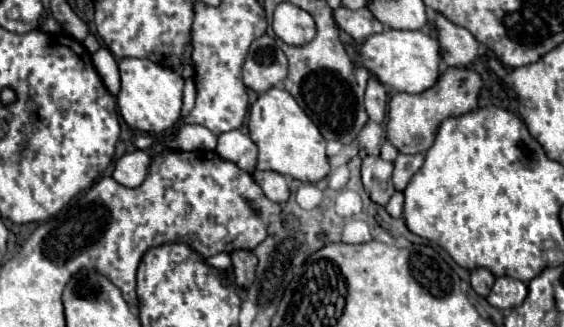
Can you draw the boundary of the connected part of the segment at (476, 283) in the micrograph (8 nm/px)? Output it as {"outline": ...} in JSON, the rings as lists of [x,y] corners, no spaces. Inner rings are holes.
{"outline":[[[477,268],[471,272],[471,288],[479,296],[487,296],[489,290],[493,288],[493,282],[495,282],[495,276],[487,268]]]}

